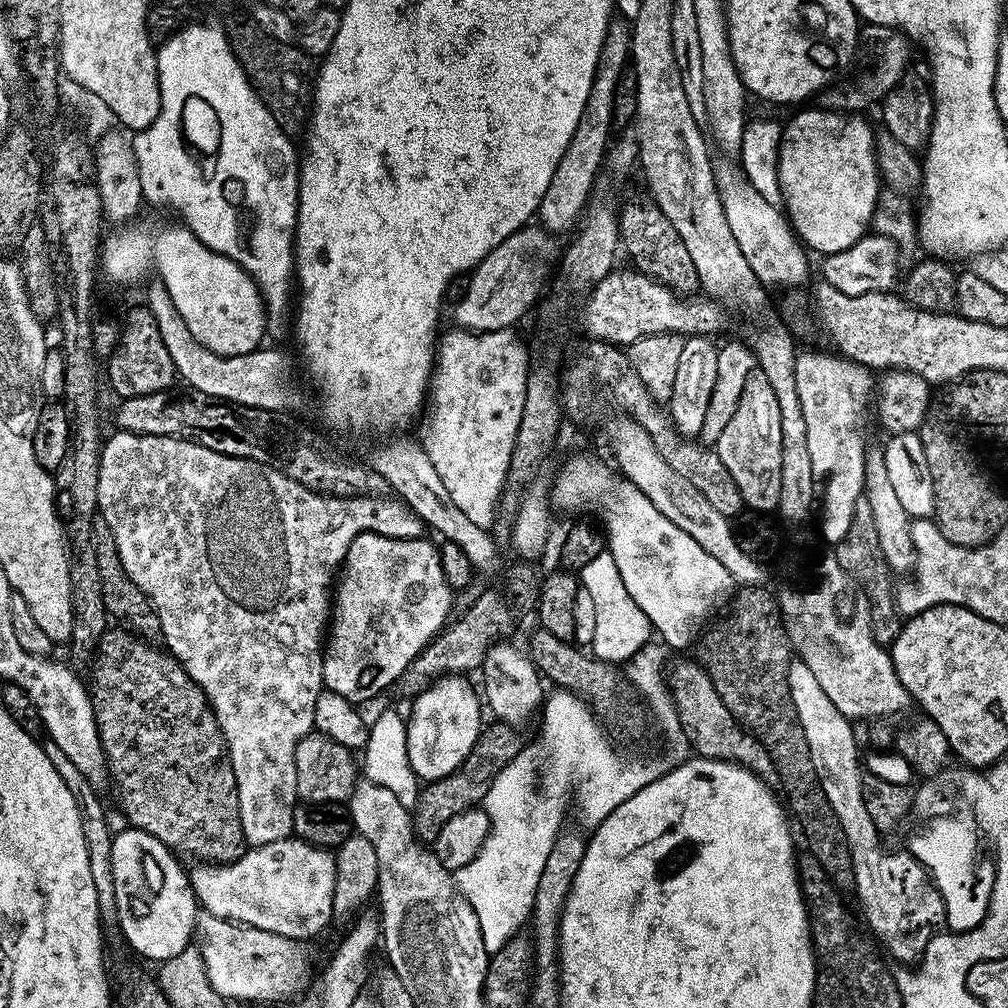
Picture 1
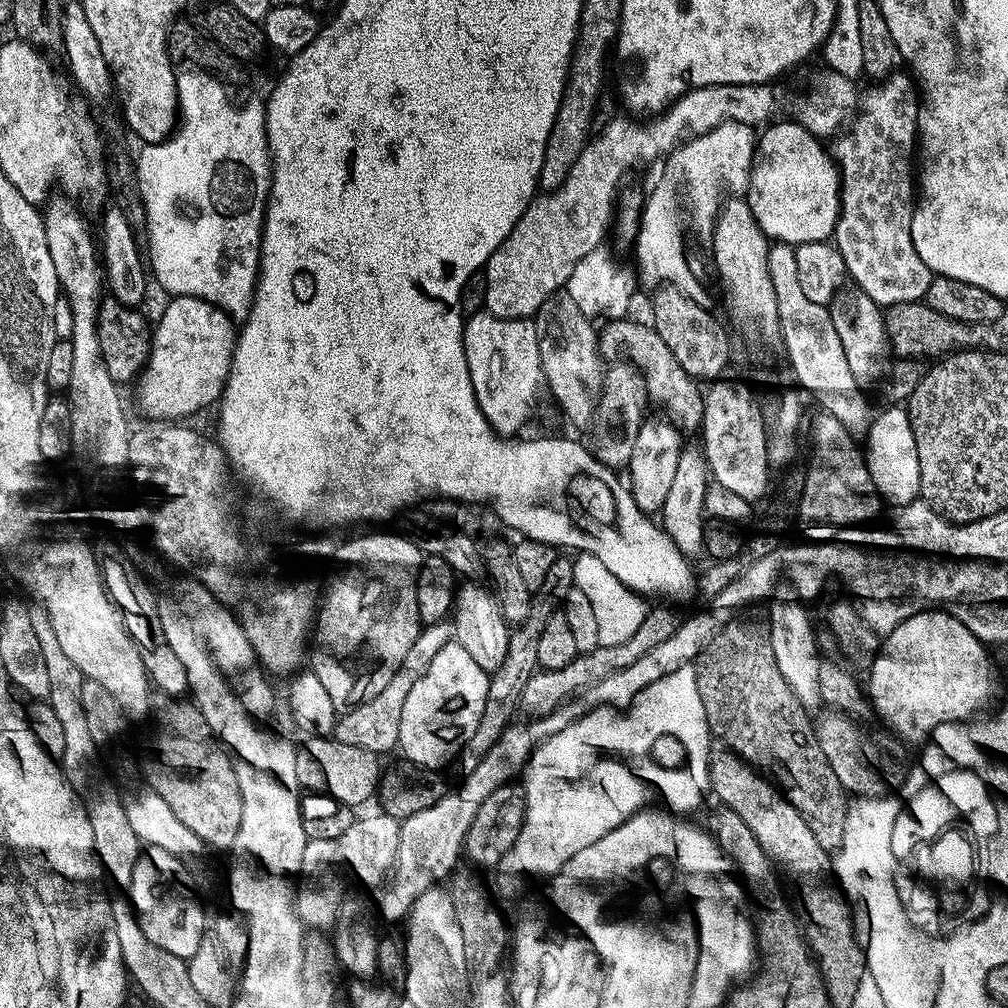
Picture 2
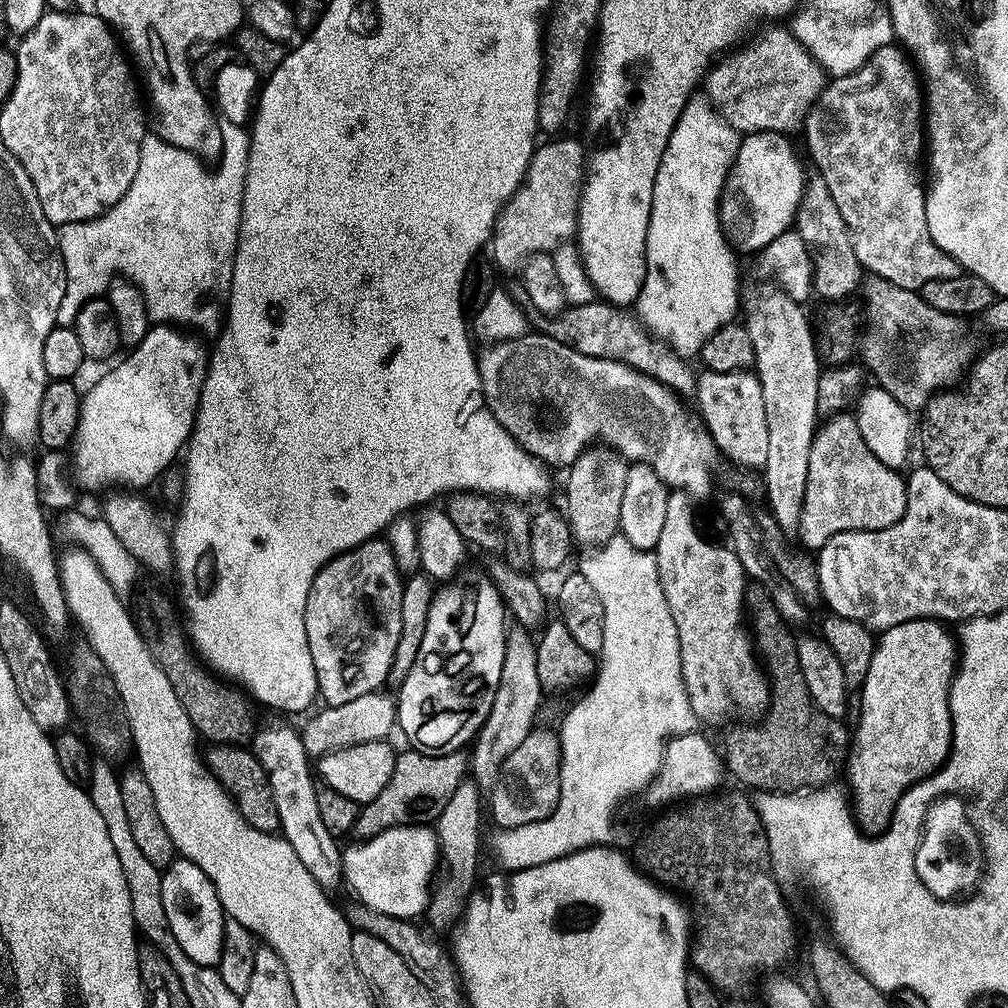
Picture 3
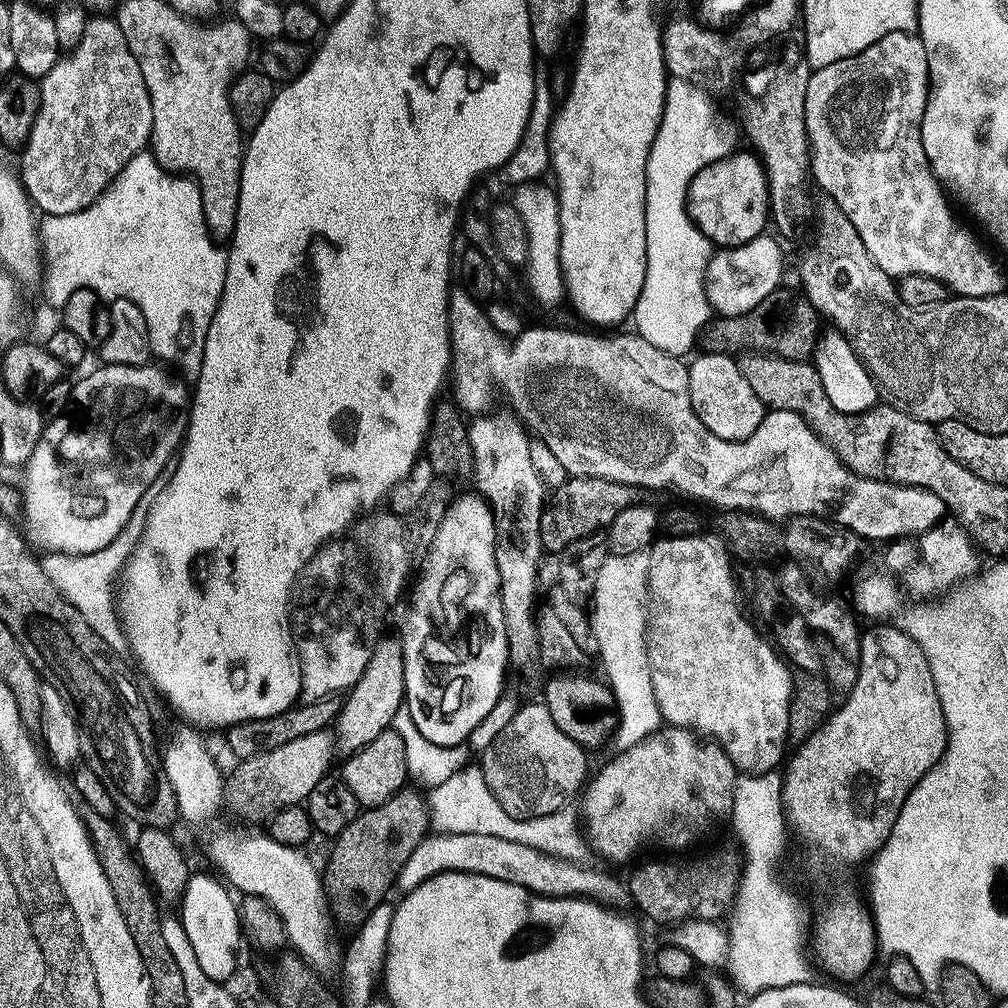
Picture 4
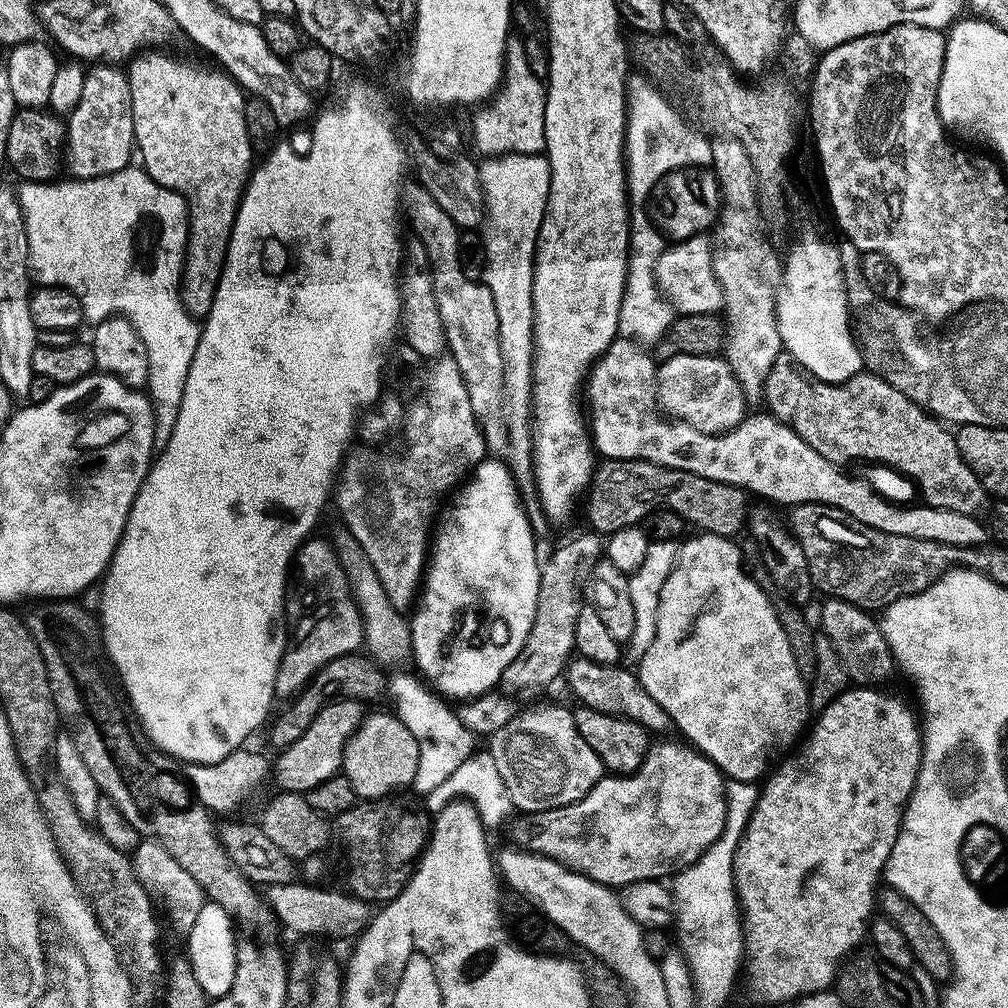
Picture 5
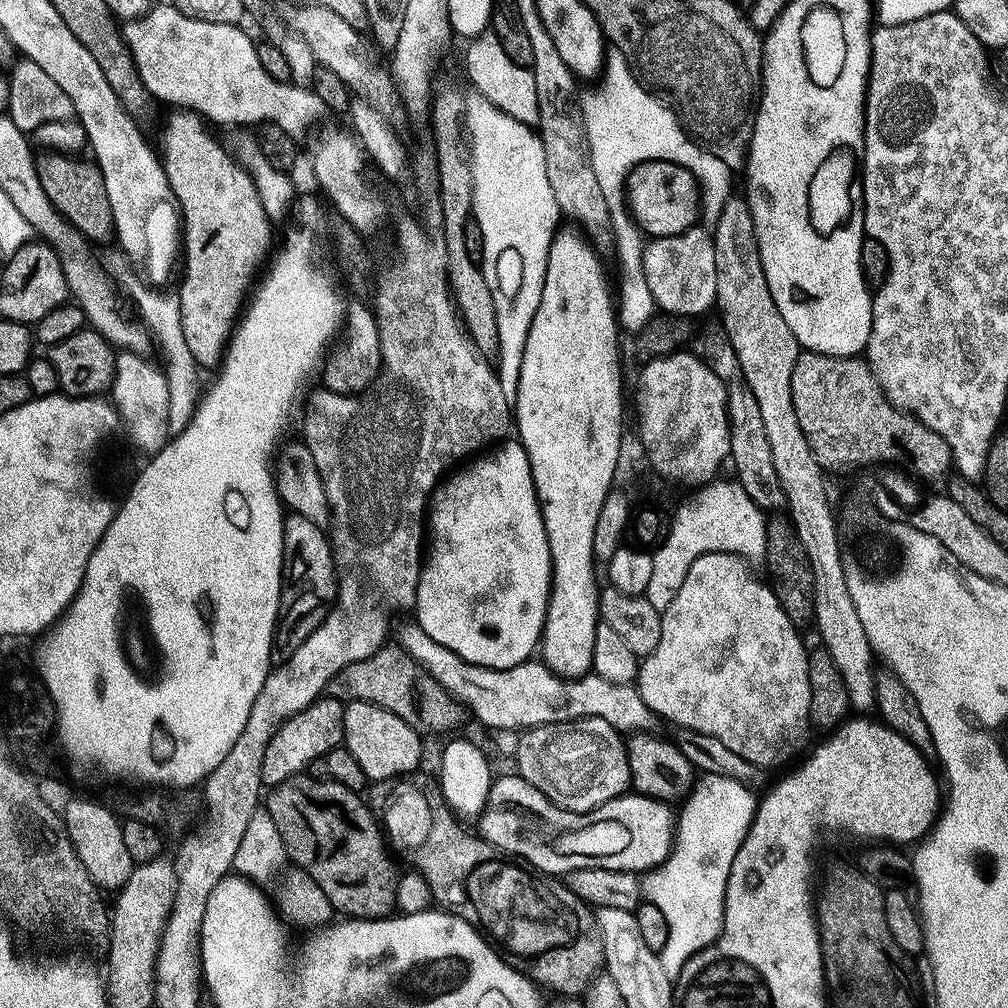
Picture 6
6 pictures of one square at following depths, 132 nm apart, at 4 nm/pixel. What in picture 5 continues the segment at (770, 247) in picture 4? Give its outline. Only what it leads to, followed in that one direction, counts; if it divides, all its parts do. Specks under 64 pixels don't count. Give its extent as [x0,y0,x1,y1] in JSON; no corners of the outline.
[656,235,724,314]

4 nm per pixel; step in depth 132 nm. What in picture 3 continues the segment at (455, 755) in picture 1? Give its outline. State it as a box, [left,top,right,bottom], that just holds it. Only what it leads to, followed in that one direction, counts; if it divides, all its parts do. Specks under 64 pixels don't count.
[398,574,504,753]

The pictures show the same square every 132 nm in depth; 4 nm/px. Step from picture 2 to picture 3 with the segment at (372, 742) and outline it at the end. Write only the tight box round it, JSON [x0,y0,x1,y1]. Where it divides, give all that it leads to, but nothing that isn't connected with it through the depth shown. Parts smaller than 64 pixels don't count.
[300,690,396,758]

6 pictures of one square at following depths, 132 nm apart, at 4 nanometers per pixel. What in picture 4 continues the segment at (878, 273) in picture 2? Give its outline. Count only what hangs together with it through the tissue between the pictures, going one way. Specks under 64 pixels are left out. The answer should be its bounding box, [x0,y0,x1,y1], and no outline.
[805,32,1006,298]

